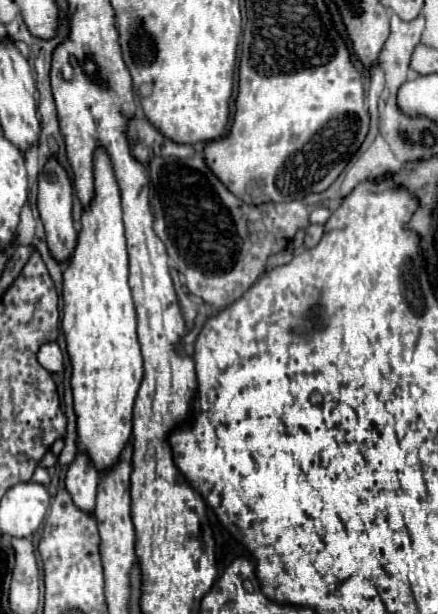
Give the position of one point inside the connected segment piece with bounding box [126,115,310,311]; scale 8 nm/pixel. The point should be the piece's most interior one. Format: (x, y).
(203, 226)

